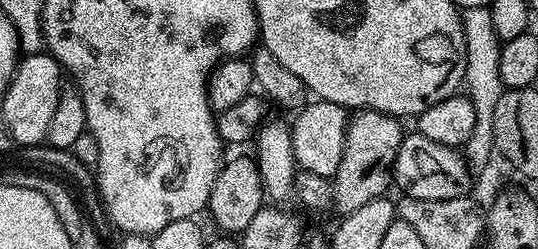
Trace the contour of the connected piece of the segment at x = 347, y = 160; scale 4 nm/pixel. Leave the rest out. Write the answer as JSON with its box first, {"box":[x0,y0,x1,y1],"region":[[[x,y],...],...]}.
{"box":[331,110,403,215],"region":[[[359,110],[350,117],[345,133],[343,160],[339,160],[339,168],[331,179],[333,206],[338,210],[338,215],[355,212],[355,208],[363,208],[363,204],[382,197],[388,191],[385,189],[390,189],[395,156],[399,152],[403,137],[401,126],[398,119],[378,110]]]}

